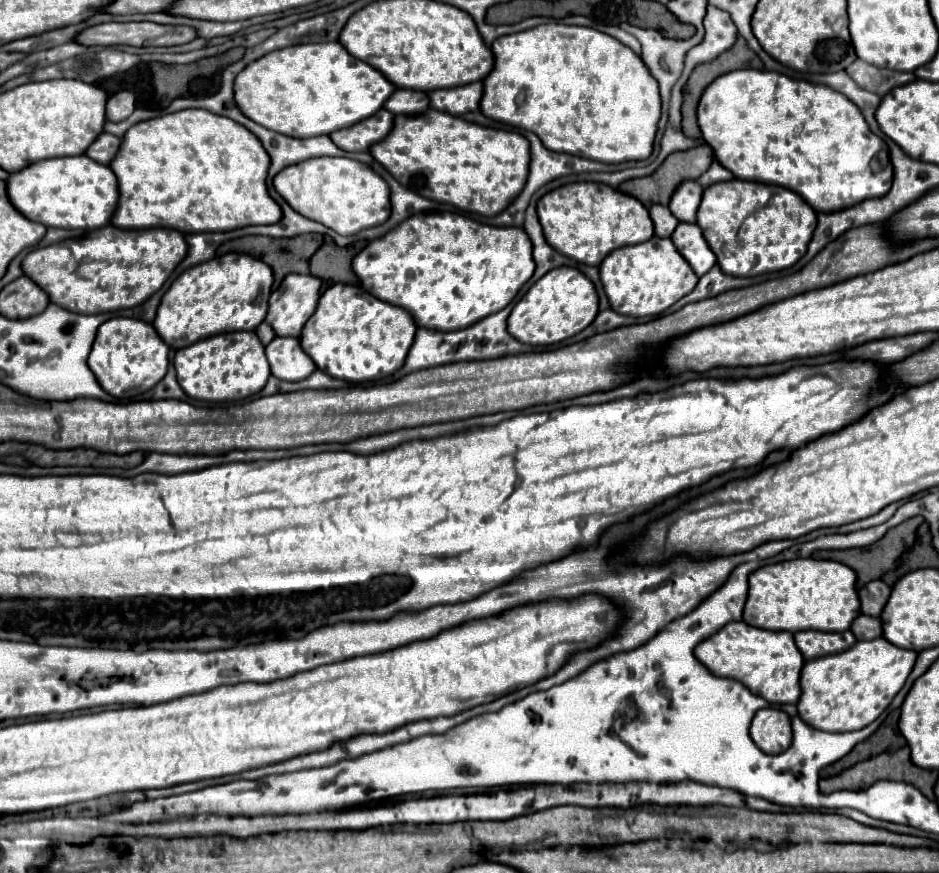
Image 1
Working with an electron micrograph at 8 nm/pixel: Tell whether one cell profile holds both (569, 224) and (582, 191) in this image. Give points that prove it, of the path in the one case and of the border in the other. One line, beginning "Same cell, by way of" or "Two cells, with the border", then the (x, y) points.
Same cell, by way of (572, 215), (585, 213)

